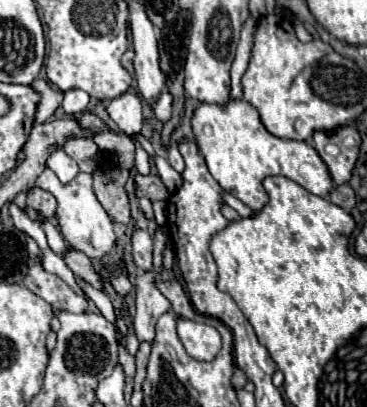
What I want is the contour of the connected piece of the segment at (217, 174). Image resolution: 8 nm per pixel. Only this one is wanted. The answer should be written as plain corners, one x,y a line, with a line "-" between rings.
229,101
225,107
199,105
191,125
199,151
203,153
215,181
253,211
261,211
269,201
263,189
263,179
269,175
291,177
295,183
319,197
327,197
333,189
329,169
321,161
319,153
307,143
271,135
261,123
259,113
247,101

